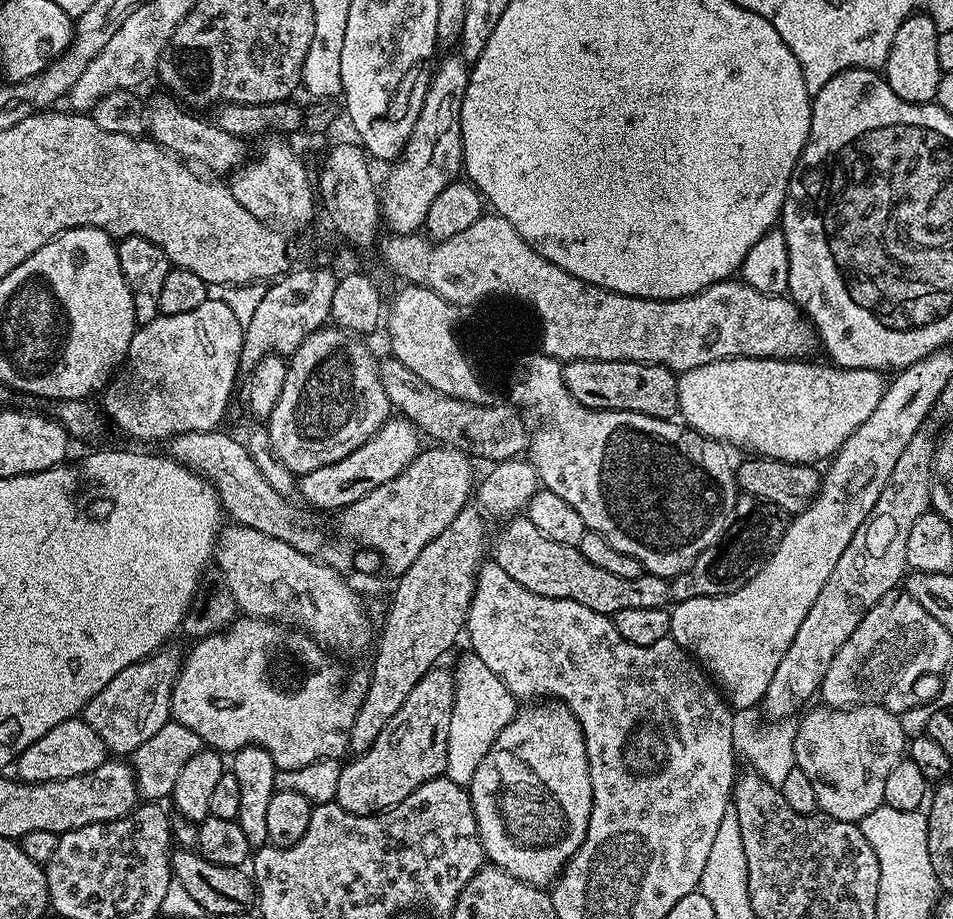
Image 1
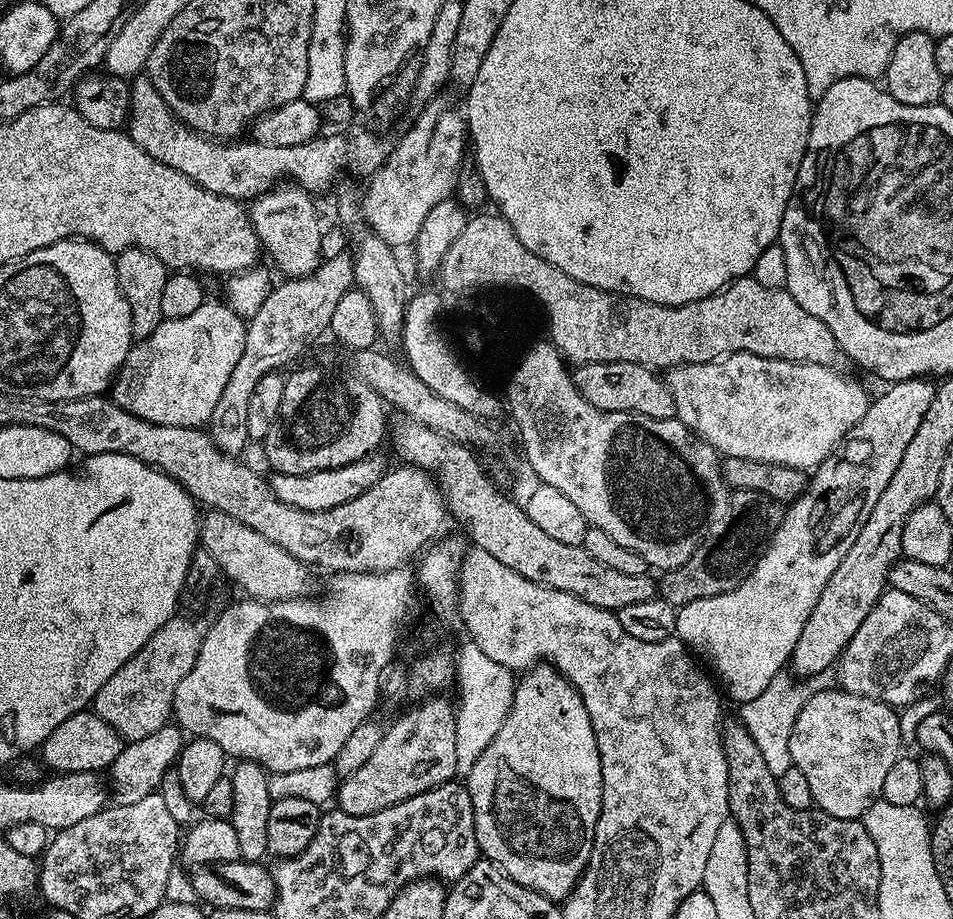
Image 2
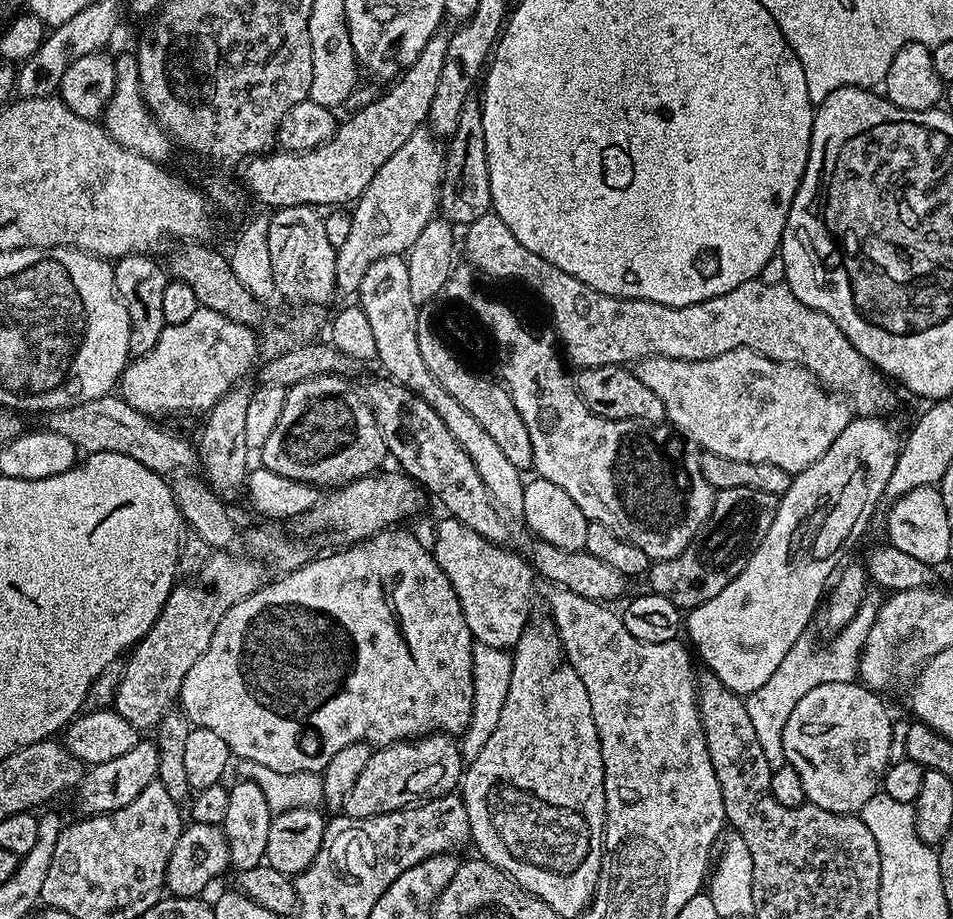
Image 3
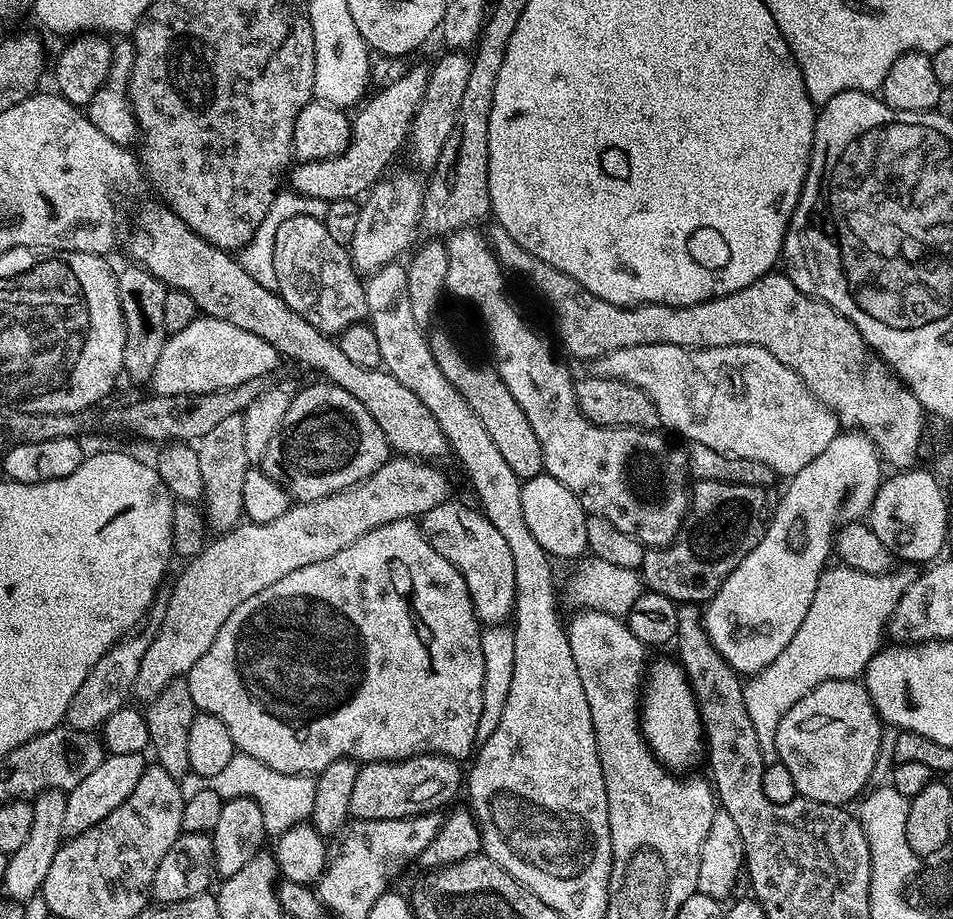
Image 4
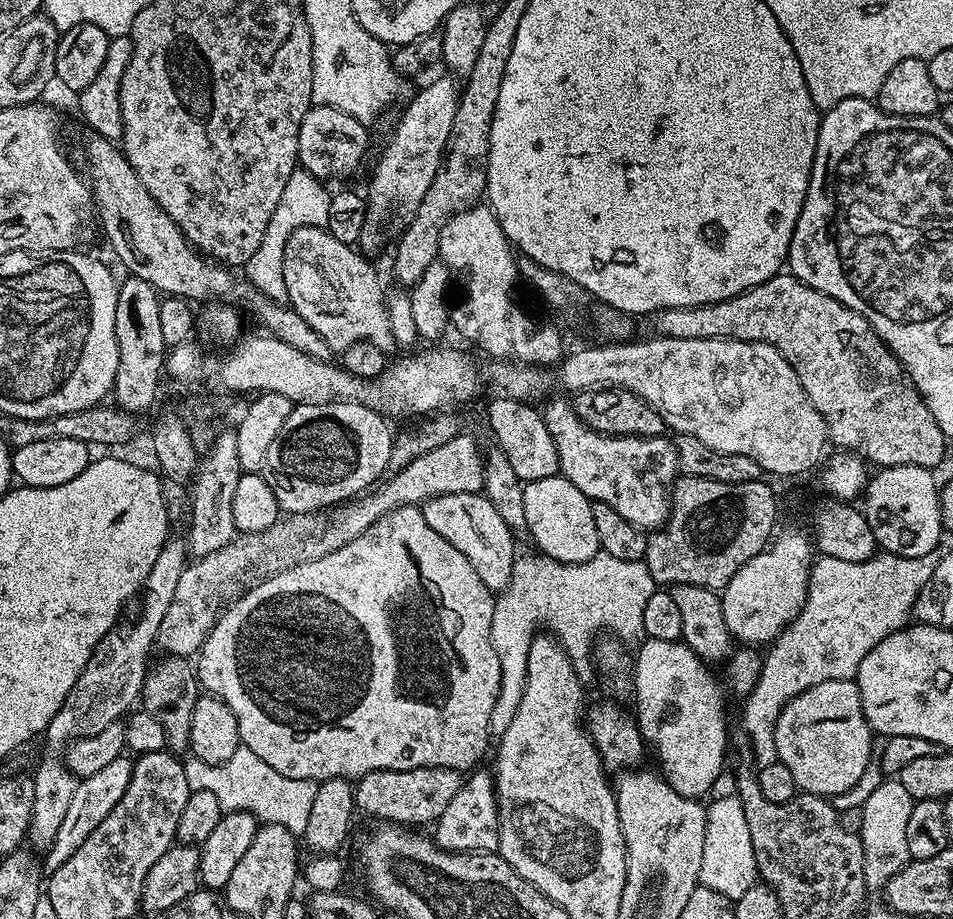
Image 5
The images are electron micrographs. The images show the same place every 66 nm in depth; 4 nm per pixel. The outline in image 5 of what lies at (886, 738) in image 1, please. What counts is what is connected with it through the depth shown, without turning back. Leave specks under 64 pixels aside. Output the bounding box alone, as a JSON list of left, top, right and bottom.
[774,680,874,798]

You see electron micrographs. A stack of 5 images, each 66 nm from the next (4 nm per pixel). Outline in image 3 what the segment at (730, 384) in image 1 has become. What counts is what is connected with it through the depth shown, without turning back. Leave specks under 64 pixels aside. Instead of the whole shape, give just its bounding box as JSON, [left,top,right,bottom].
[634,348,854,472]

